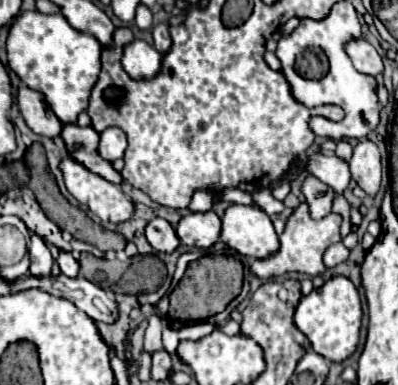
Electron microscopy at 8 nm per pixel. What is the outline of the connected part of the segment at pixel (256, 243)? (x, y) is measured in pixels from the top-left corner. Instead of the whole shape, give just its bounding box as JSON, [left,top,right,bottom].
[221,205,279,259]

